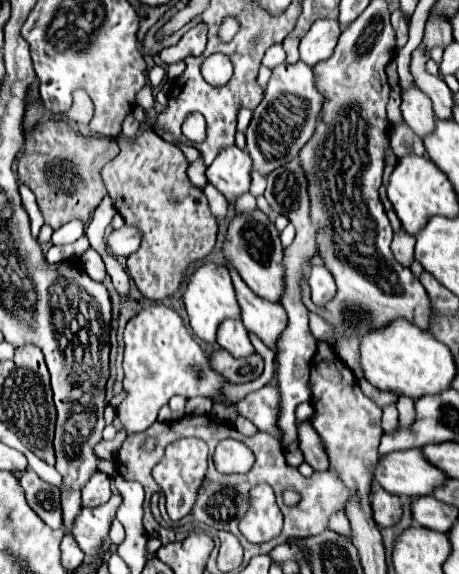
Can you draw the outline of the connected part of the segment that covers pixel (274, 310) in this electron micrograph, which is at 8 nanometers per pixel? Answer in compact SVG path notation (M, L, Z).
M227 264L227 268L229 268L231 278L233 278L237 302L241 308L241 320L243 320L247 332L261 338L263 344L275 352L275 342L277 342L279 334L287 328L287 312L283 310L281 304L259 298L241 280L241 276L237 274L237 270L233 266Z

